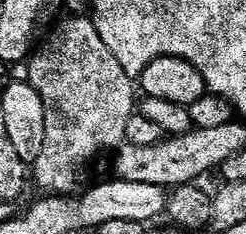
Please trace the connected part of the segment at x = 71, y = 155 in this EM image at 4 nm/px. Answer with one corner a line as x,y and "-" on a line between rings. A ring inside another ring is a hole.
87,16
67,17
71,18
64,17
42,39
41,45
25,66
26,81
30,82
37,96
41,96
41,104
45,104
45,148
33,163
33,182
47,196
74,195
79,186
78,170
106,150
118,151
128,141
127,129
131,126
131,117
137,114
136,83
125,72
125,68
117,64
117,56
105,48
105,40
101,40
94,21

